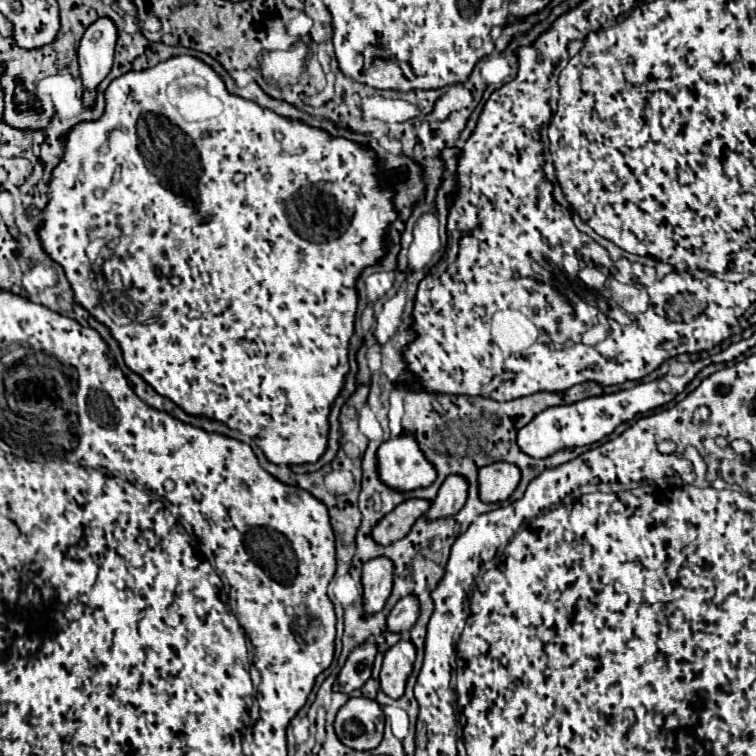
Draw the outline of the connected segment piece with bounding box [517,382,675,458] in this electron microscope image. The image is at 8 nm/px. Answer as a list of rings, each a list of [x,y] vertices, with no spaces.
[[[641,382],[629,390],[621,390],[615,394],[585,398],[577,404],[569,406],[553,406],[545,412],[537,414],[529,424],[517,430],[517,446],[521,452],[529,454],[531,458],[547,458],[559,450],[575,448],[575,446],[589,446],[593,442],[603,440],[609,436],[619,424],[631,420],[635,414],[645,414],[657,406],[663,406],[673,400],[675,394],[665,394],[659,390],[657,382]]]

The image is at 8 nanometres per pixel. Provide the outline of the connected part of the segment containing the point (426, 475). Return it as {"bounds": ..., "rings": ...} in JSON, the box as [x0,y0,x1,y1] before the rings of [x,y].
{"bounds":[377,434,437,492],"rings":[[[401,434],[379,446],[377,474],[385,486],[397,492],[425,488],[433,484],[437,476],[433,464],[429,464],[425,456],[421,456],[417,440],[409,434]]]}

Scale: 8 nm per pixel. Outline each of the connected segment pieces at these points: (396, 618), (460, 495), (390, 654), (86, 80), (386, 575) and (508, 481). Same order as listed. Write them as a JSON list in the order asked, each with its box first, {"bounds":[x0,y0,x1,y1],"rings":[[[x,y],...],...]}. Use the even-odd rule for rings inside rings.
[{"bounds":[387,596,419,634],"rings":[[[407,596],[405,600],[399,600],[393,610],[387,616],[387,630],[401,634],[401,632],[409,632],[409,628],[415,624],[419,616],[419,604],[415,596]]]},{"bounds":[425,476,467,520],"rings":[[[447,476],[437,496],[431,500],[429,510],[425,512],[425,518],[437,520],[437,518],[457,514],[465,504],[465,496],[467,496],[465,480],[461,480],[461,476]]]},{"bounds":[381,640,415,698],"rings":[[[399,640],[393,648],[387,650],[381,666],[381,692],[385,692],[389,698],[401,698],[405,690],[405,682],[413,670],[415,662],[415,648],[409,644],[409,640]]]},{"bounds":[77,18,117,108],"rings":[[[101,18],[87,28],[77,48],[79,78],[83,84],[83,96],[81,96],[83,108],[91,108],[95,104],[97,98],[95,88],[101,84],[101,80],[109,74],[113,66],[115,42],[117,42],[115,24],[109,18]]]},{"bounds":[363,558,393,618],"rings":[[[385,558],[369,560],[363,564],[363,616],[369,618],[379,612],[391,592],[393,586],[393,564]]]},{"bounds":[477,462,521,502],"rings":[[[495,462],[477,470],[479,480],[479,498],[483,502],[505,502],[521,480],[519,468],[513,464]]]}]

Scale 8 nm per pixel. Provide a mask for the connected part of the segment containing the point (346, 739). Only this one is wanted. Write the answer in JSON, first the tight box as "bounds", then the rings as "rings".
{"bounds":[335,698,385,750],"rings":[[[351,698],[335,718],[337,738],[353,750],[373,750],[383,738],[385,716],[381,706],[369,698]]]}

